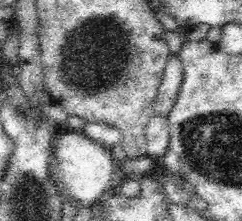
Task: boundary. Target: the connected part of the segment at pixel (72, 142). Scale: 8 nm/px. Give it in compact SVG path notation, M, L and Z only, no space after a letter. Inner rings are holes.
M63 130L63 135L54 144L56 150L57 170L55 178L62 189L70 195L70 200L75 204L99 205L102 194L107 191L113 183L118 182L119 173L114 167L114 158L110 156L111 149L92 141L83 131Z

